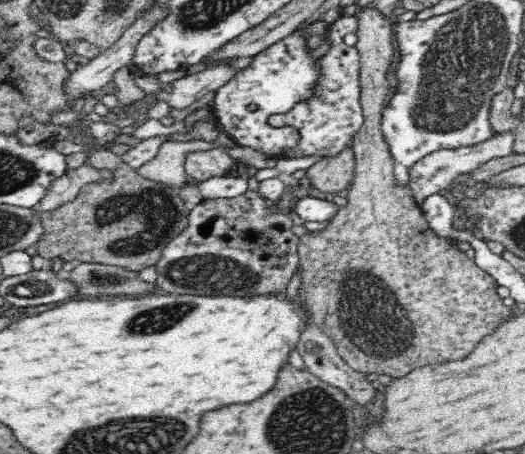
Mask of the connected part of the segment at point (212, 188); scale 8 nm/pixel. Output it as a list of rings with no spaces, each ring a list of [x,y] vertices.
[[[252,166],[247,168],[247,173],[241,175],[241,177],[229,177],[228,175],[212,177],[197,182],[197,188],[201,190],[205,200],[237,197],[248,190],[247,181],[251,177],[251,173],[255,171]]]

